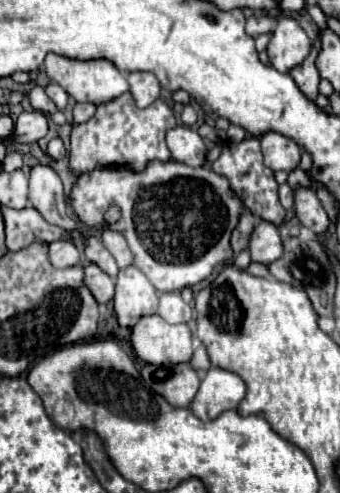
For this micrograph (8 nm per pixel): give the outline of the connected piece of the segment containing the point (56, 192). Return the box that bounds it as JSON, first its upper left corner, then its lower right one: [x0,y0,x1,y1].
[29,165,75,231]

